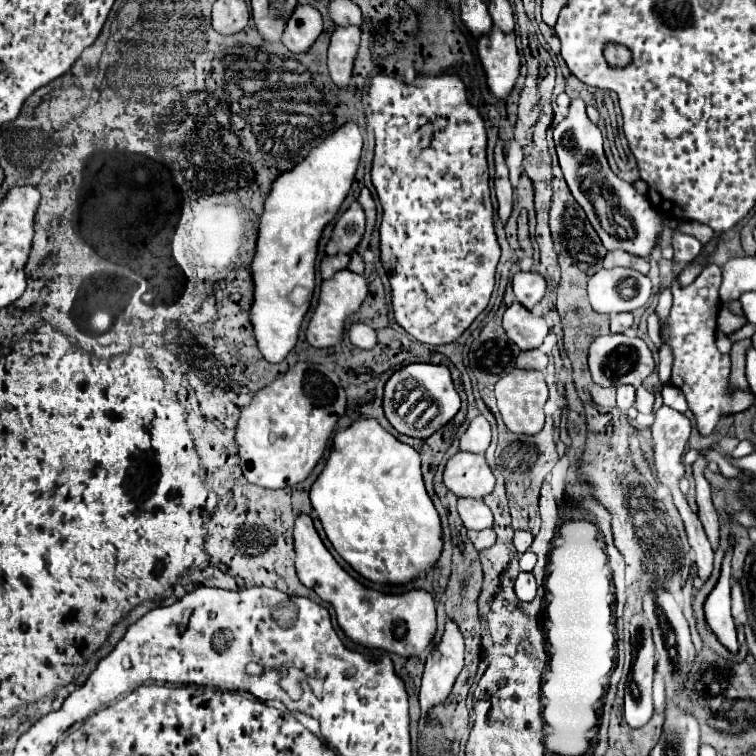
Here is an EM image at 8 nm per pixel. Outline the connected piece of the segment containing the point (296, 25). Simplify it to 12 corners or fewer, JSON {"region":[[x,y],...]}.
{"region":[[298,4],[282,44],[306,52],[322,34],[320,12]]}

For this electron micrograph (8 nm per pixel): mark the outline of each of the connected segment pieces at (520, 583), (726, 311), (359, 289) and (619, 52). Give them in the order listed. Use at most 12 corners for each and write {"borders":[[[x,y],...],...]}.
{"borders":[[[520,572],[514,592],[520,600],[530,602],[536,596],[532,574]],[[728,306],[720,308],[718,330],[734,334],[746,320]],[[340,270],[320,286],[306,328],[314,348],[342,340],[348,316],[368,294],[366,280]],[[620,44],[606,48],[606,60],[624,66],[630,60],[628,48]]]}

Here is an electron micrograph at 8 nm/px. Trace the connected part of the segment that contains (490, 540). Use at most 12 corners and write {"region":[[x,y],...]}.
{"region":[[468,530],[476,550],[486,550],[496,542],[496,532]]}

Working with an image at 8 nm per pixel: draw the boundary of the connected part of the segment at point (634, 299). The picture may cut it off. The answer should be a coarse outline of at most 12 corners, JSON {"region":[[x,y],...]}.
{"region":[[630,268],[598,270],[588,300],[600,314],[648,304],[652,282]]}

